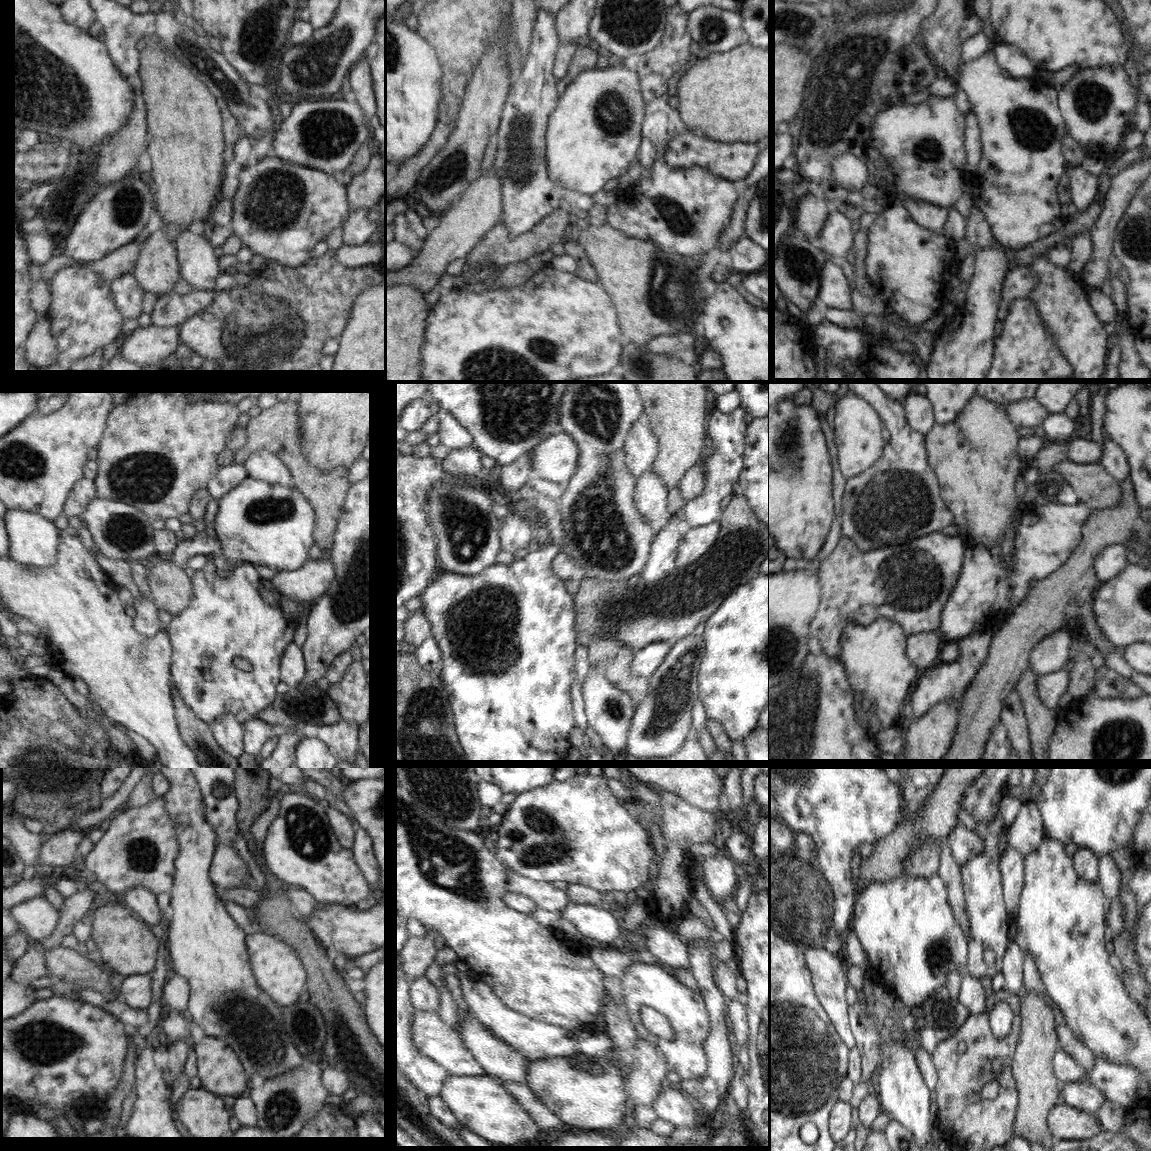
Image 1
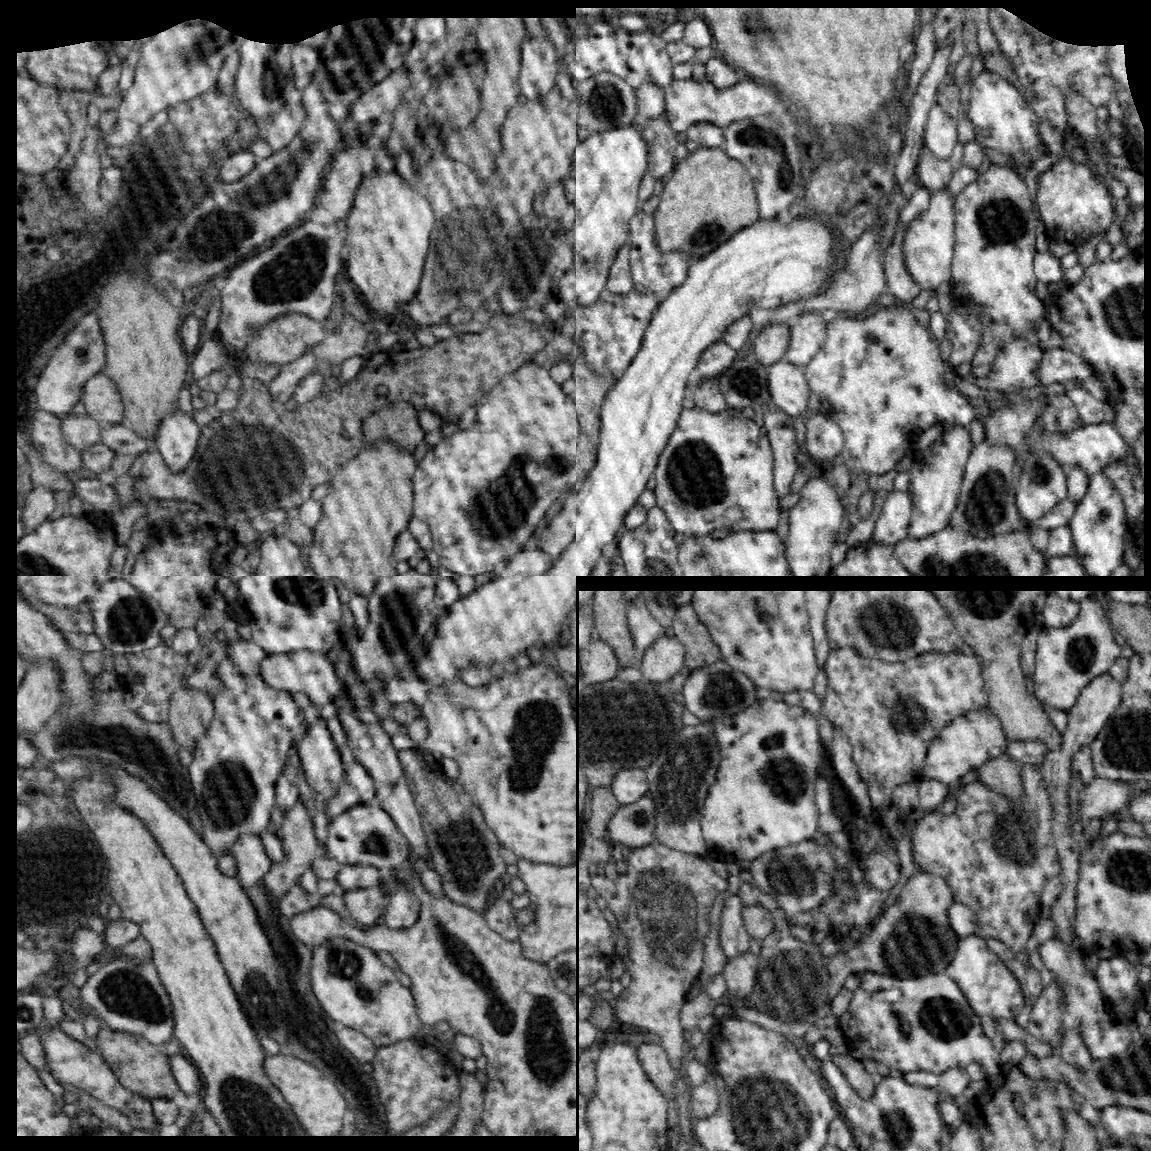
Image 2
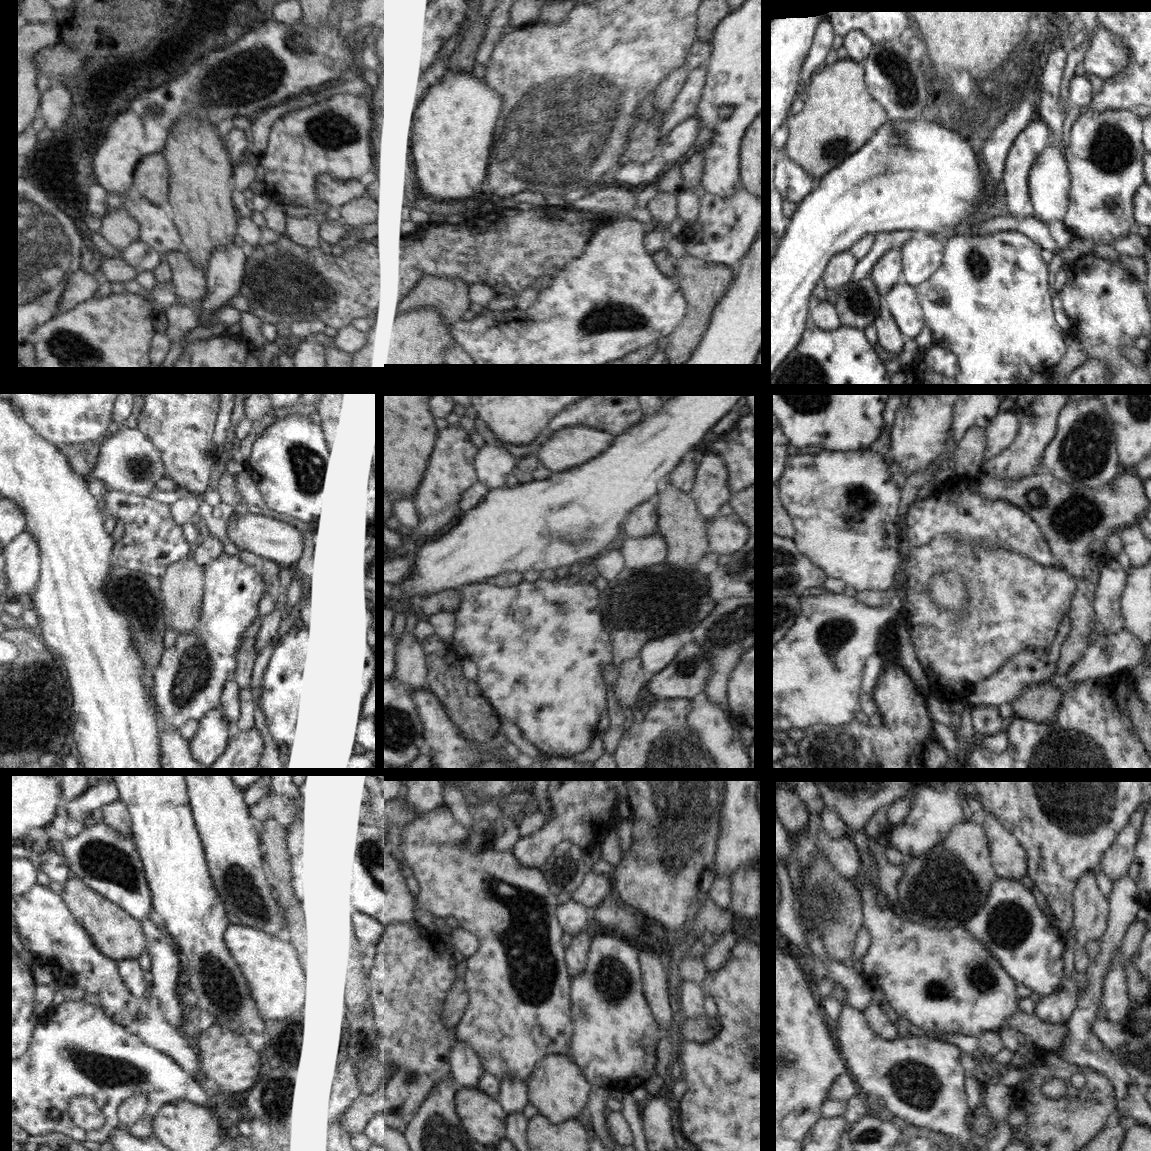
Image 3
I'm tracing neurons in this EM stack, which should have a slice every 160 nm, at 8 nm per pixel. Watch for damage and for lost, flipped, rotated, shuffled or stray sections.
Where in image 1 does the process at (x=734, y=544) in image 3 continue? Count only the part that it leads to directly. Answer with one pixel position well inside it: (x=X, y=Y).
(x=696, y=542)

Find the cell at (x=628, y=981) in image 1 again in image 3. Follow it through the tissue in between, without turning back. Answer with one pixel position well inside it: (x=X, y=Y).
(x=614, y=1031)

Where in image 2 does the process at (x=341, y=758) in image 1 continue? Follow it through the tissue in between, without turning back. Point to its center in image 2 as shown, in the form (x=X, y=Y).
(x=542, y=1077)

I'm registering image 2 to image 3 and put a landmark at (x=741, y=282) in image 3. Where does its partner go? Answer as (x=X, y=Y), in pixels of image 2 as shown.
(x=624, y=403)

